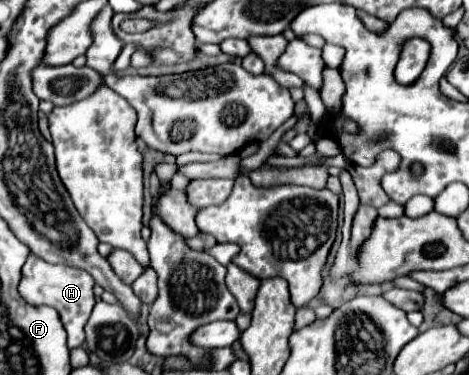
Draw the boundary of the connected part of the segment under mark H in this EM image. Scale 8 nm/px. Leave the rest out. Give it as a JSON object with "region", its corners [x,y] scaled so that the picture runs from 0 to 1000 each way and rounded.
{"region":[[[64,680],[60,696],[47,712],[47,749],[43,749],[43,787],[64,803],[68,813],[107,813],[124,829],[128,856],[145,888],[145,925],[171,925],[179,915],[179,856],[188,856],[196,813],[200,813],[200,781],[196,781],[200,749],[196,739],[162,712],[145,707],[111,707],[98,696],[85,696],[81,685]]]}

